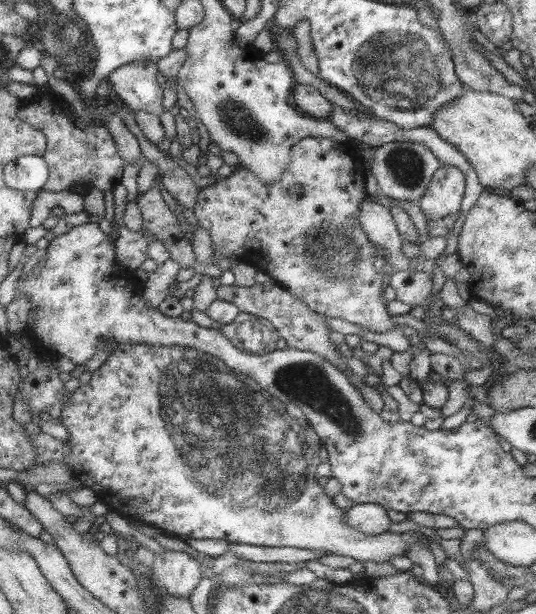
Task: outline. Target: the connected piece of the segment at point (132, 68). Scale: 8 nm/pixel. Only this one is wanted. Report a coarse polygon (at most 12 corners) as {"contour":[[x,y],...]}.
{"contour":[[155,64],[121,65],[106,81],[111,96],[133,112],[159,117],[163,90]]}

